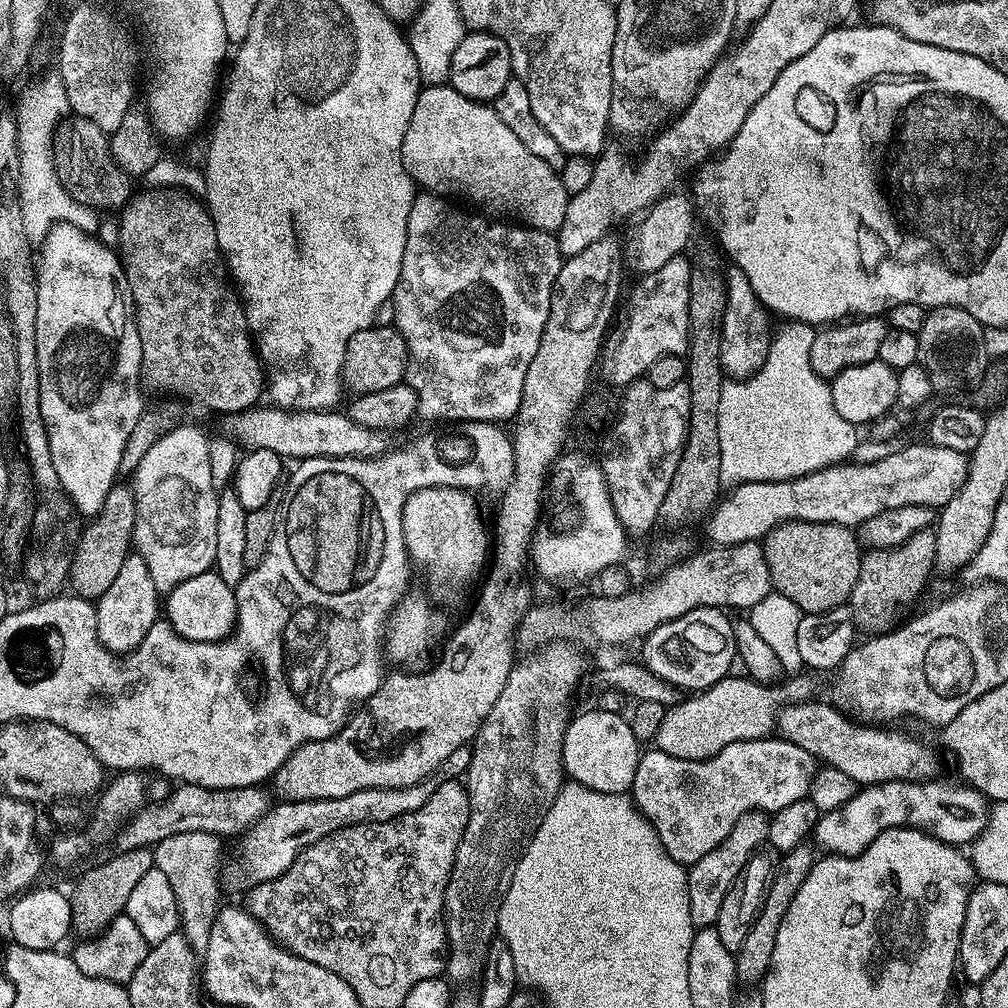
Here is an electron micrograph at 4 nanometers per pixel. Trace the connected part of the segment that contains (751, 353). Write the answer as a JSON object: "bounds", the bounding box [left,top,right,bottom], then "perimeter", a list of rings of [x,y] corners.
{"bounds":[720,266,770,379],"perimeter":[[[735,266],[729,269],[725,273],[727,304],[721,328],[720,362],[729,377],[744,379],[760,368],[768,353],[770,327],[768,328],[767,318],[769,317],[764,306],[754,294],[750,282],[742,274],[742,270]]]}

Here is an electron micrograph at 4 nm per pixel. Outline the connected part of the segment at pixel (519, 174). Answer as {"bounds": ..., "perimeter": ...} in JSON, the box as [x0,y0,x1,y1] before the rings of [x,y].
{"bounds":[402,83,570,234],"perimeter":[[[447,83],[421,87],[418,93],[418,102],[414,102],[414,114],[410,114],[410,126],[406,126],[406,138],[402,138],[402,158],[404,159],[405,170],[410,173],[413,181],[421,189],[427,190],[440,198],[465,196],[473,204],[471,207],[479,210],[485,217],[503,218],[505,221],[515,222],[525,228],[536,228],[540,232],[551,232],[553,234],[559,233],[562,220],[566,218],[570,188],[567,188],[560,181],[561,173],[550,167],[546,162],[542,162],[542,158],[538,158],[538,154],[530,154],[530,150],[526,150],[526,146],[522,146],[522,141],[515,136],[514,130],[510,130],[510,126],[506,126],[506,122],[502,122],[502,118],[498,118],[496,109],[491,103],[466,98],[466,94],[458,94],[458,90],[454,90]]]}

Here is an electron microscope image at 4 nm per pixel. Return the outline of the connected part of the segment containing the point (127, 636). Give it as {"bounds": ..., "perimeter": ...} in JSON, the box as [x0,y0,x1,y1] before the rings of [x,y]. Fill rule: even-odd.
{"bounds":[95,554,162,654],"perimeter":[[[129,554],[126,562],[122,562],[122,570],[118,570],[117,576],[114,577],[110,590],[106,590],[106,594],[102,594],[99,600],[95,601],[95,605],[96,629],[100,641],[117,654],[123,654],[136,648],[142,642],[142,638],[146,638],[150,626],[156,624],[158,619],[156,611],[159,608],[161,611],[162,608],[162,600],[154,586],[154,578],[150,578],[150,566],[146,566],[146,562],[138,554]]]}

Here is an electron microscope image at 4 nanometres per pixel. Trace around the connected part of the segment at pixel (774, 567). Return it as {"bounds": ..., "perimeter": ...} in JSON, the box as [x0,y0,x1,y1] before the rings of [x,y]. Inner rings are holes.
{"bounds":[762,520,862,613],"perimeter":[[[790,520],[773,528],[762,543],[775,591],[796,604],[801,613],[829,612],[851,601],[858,582],[862,540],[849,525]]]}

